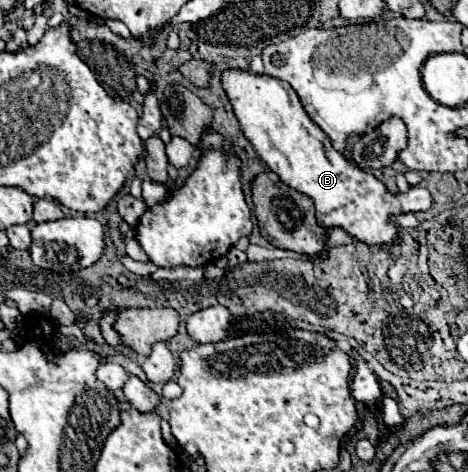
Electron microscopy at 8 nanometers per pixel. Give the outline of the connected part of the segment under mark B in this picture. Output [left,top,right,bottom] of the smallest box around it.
[222,71,432,245]

